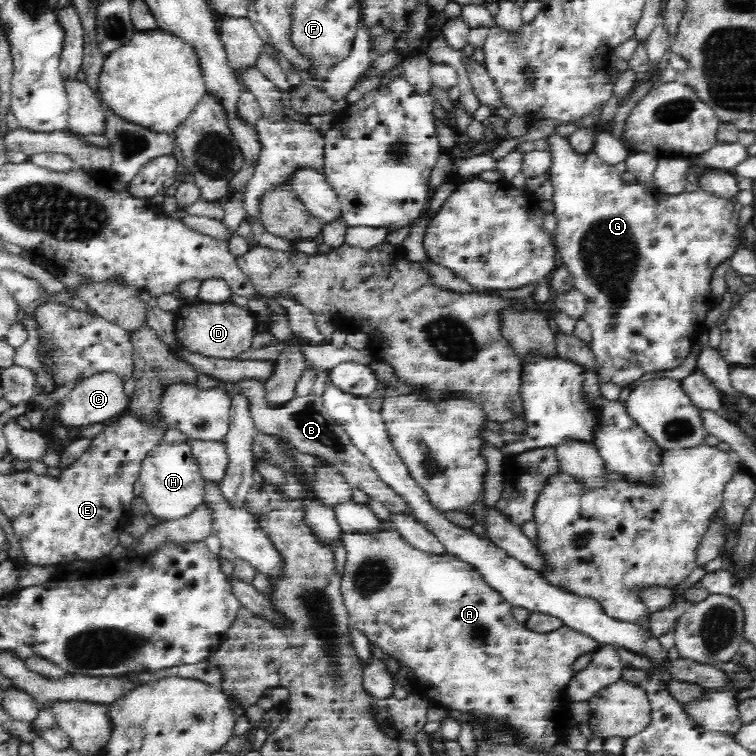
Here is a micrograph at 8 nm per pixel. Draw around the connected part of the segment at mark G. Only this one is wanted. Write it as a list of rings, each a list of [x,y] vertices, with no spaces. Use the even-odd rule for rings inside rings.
[[[555,131],[547,138],[547,150],[551,156],[548,175],[554,191],[551,201],[554,204],[553,214],[557,218],[557,228],[552,233],[553,242],[556,251],[560,254],[562,262],[566,265],[570,277],[574,281],[573,288],[584,294],[588,300],[584,316],[581,319],[586,322],[591,330],[591,343],[588,345],[591,352],[594,353],[596,363],[598,363],[600,381],[604,383],[611,382],[624,388],[646,373],[677,368],[686,360],[686,356],[690,354],[693,341],[700,331],[705,328],[704,321],[708,312],[717,305],[710,288],[713,271],[721,263],[731,259],[738,246],[742,244],[742,234],[739,232],[738,226],[738,212],[734,211],[733,202],[714,196],[700,188],[694,192],[684,191],[679,195],[669,195],[658,192],[656,187],[646,189],[638,183],[625,184],[620,176],[621,174],[616,172],[615,166],[606,165],[593,150],[584,153],[576,152],[571,147],[569,140],[566,137],[558,136]]]

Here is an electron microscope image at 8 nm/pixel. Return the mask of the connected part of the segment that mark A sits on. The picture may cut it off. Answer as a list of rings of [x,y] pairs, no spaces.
[[[386,525],[383,526],[384,533],[380,536],[359,535],[352,533],[343,534],[343,543],[347,550],[347,558],[340,578],[340,594],[346,610],[348,611],[348,627],[352,631],[364,633],[372,644],[376,644],[382,652],[395,658],[397,662],[402,662],[404,666],[412,668],[415,681],[412,684],[414,694],[422,694],[432,704],[441,705],[447,710],[458,710],[462,713],[472,713],[474,717],[490,719],[496,723],[504,723],[514,727],[520,735],[526,735],[524,747],[535,749],[536,751],[550,751],[555,745],[563,742],[566,731],[569,729],[570,722],[570,702],[565,696],[568,681],[572,676],[571,664],[583,654],[594,653],[600,644],[591,636],[586,636],[566,625],[557,628],[554,632],[535,633],[532,629],[525,627],[512,616],[511,604],[508,604],[499,592],[496,592],[484,579],[483,576],[471,565],[457,556],[450,553],[441,555],[430,555],[421,550],[410,546],[400,535],[399,532]]]

